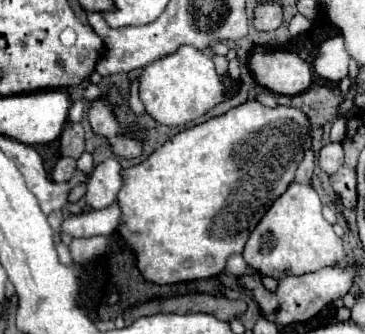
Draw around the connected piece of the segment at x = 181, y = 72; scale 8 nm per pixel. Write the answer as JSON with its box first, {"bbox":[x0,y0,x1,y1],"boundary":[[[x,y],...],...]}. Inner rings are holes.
{"bbox":[140,46,226,126],"boundary":[[[180,46],[178,52],[160,58],[144,68],[140,76],[140,100],[146,112],[160,124],[184,126],[210,112],[226,96],[222,78],[216,74],[212,56],[192,46]]]}

